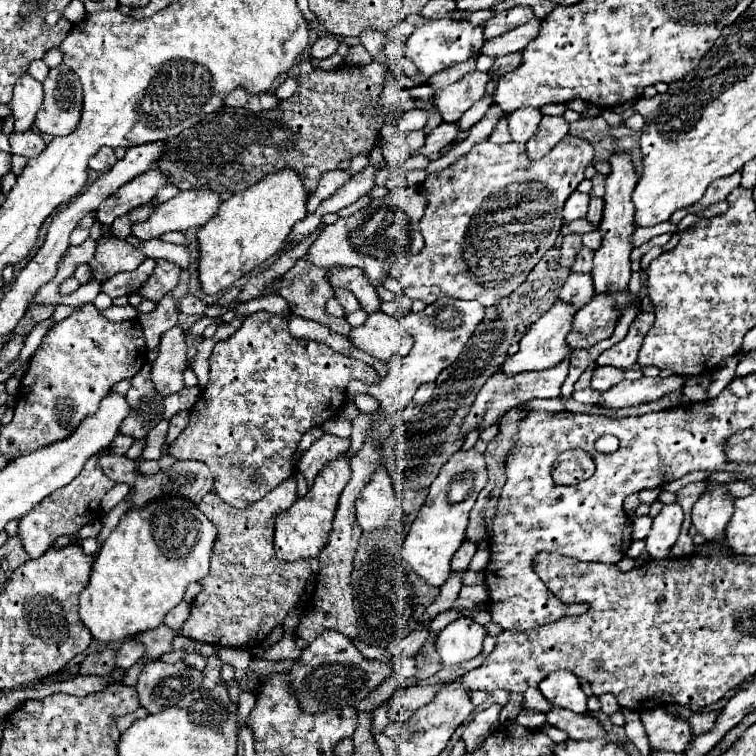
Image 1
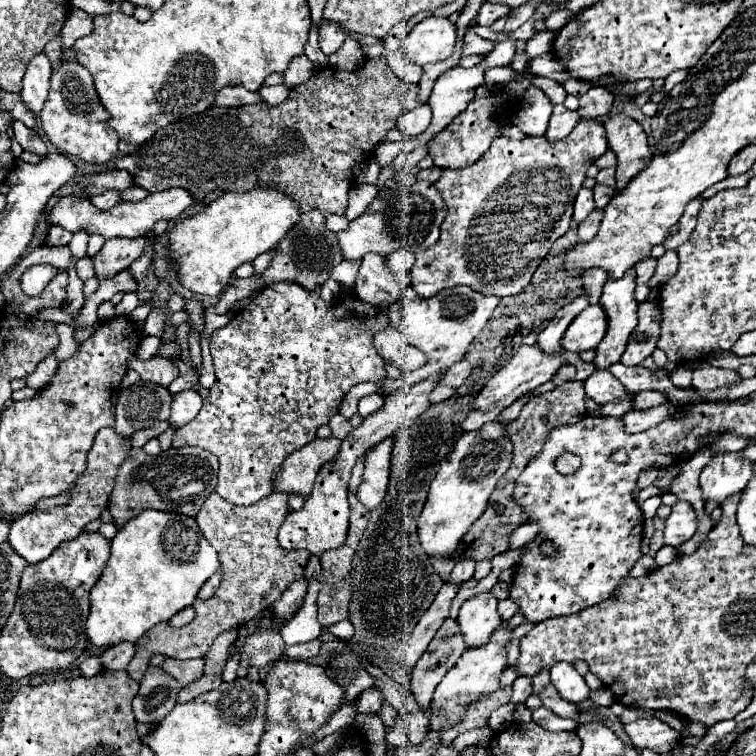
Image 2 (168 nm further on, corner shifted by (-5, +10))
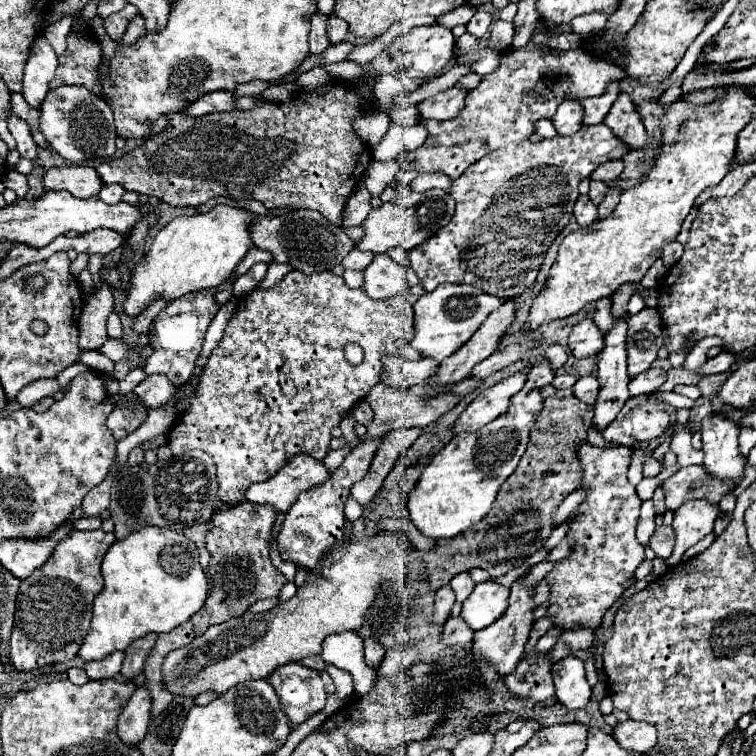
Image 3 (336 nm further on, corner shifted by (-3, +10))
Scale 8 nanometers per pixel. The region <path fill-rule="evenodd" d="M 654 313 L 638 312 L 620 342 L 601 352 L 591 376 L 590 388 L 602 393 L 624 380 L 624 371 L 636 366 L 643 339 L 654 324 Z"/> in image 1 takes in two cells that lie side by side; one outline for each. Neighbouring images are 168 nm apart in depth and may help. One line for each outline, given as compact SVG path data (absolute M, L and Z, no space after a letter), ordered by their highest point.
M638 312L637 317L628 328L627 335L611 348L601 352L596 358L595 365L611 366L624 371L636 366L643 339L653 327L654 319L652 312Z
M595 365L591 376L590 388L602 393L624 380L624 370L611 366Z

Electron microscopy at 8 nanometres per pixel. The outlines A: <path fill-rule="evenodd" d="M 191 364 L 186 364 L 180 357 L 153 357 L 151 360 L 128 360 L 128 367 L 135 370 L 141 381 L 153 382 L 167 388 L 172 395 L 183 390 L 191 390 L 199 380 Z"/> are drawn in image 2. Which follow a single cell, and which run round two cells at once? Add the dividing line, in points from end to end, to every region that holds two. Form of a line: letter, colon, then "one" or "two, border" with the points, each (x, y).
A: two, border (172, 358), (178, 373), (167, 388)

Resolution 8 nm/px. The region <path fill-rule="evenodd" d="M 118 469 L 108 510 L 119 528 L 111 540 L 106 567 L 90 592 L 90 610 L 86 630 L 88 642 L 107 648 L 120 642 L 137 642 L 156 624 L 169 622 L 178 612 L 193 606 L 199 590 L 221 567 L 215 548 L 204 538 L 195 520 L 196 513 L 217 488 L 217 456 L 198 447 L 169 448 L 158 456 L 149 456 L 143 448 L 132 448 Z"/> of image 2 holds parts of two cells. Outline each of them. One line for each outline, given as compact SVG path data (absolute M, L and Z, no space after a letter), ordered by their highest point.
M186 446L183 448L169 448L158 456L149 456L143 448L132 448L123 464L118 469L115 486L109 499L108 510L112 514L113 523L119 529L124 527L132 518L136 518L143 510L153 508L161 512L181 514L195 517L200 508L217 488L219 461L217 456L198 447Z
M143 510L118 530L111 540L106 567L90 592L90 610L86 630L88 642L96 648L107 648L120 642L137 642L156 624L169 622L178 612L193 606L199 590L221 567L215 548L204 538L195 517Z

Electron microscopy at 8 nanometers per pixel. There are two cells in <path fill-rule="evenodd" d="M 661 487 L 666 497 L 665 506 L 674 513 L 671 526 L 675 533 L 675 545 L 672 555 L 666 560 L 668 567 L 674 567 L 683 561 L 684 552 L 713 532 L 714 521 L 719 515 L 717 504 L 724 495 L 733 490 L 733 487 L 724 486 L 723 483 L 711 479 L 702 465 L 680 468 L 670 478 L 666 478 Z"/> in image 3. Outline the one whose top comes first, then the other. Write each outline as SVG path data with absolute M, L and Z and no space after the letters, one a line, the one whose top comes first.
M702 465L680 468L670 478L666 478L661 487L666 497L665 506L670 511L676 511L681 504L694 499L717 505L724 495L733 490L733 487L711 479Z
M694 499L681 504L673 513L674 519L671 526L675 533L675 545L672 555L666 560L668 567L681 563L684 552L713 532L719 509L717 505Z

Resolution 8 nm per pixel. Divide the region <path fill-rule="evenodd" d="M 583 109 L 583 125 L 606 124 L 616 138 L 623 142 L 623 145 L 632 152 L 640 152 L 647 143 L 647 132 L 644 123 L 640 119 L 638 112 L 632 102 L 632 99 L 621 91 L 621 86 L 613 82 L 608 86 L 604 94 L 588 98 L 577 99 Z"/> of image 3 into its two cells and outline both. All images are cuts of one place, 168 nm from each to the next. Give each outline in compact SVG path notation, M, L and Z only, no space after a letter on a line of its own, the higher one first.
M613 82L600 96L577 99L583 109L583 125L603 123L604 117L608 115L619 94L621 94L621 86L619 83Z
M621 91L612 104L603 124L610 128L614 136L620 139L629 151L640 152L647 143L644 123L636 112L632 99L624 91Z

